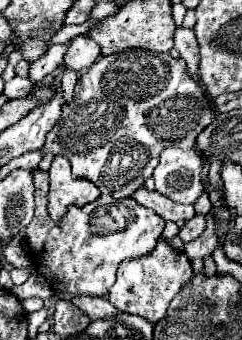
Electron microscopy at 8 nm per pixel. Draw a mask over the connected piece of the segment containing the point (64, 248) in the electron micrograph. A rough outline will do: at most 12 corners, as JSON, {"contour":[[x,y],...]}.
{"contour":[[48,173],[25,240],[55,292],[107,296],[123,260],[149,256],[165,222],[99,196],[55,224]]}

